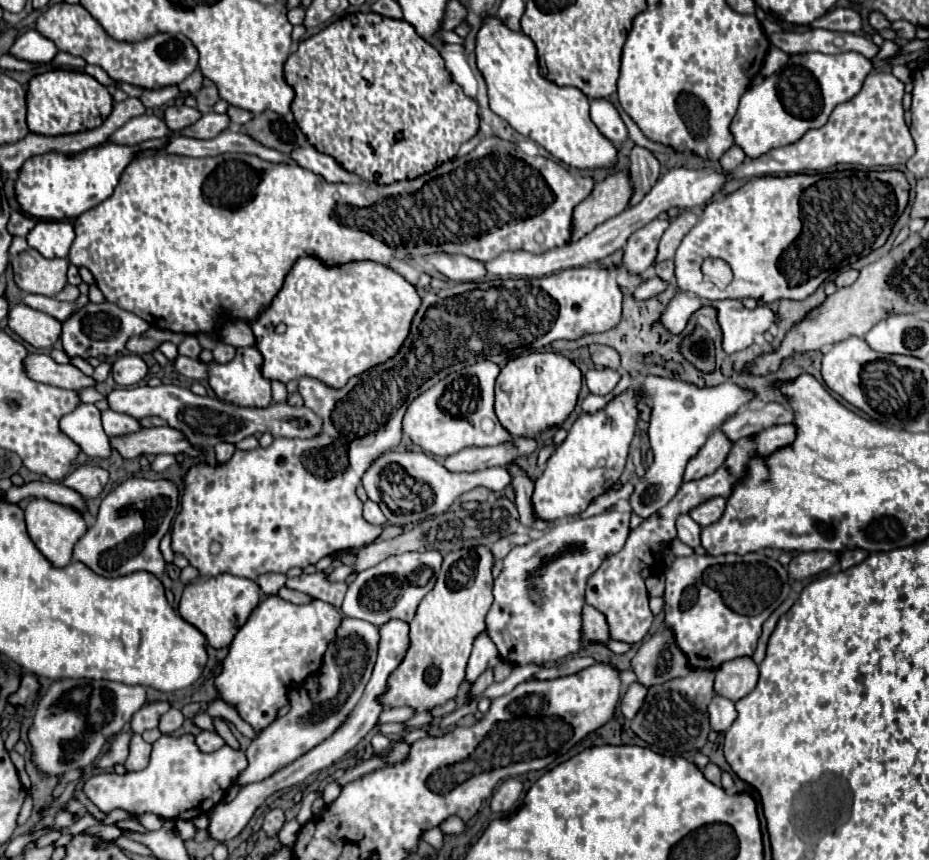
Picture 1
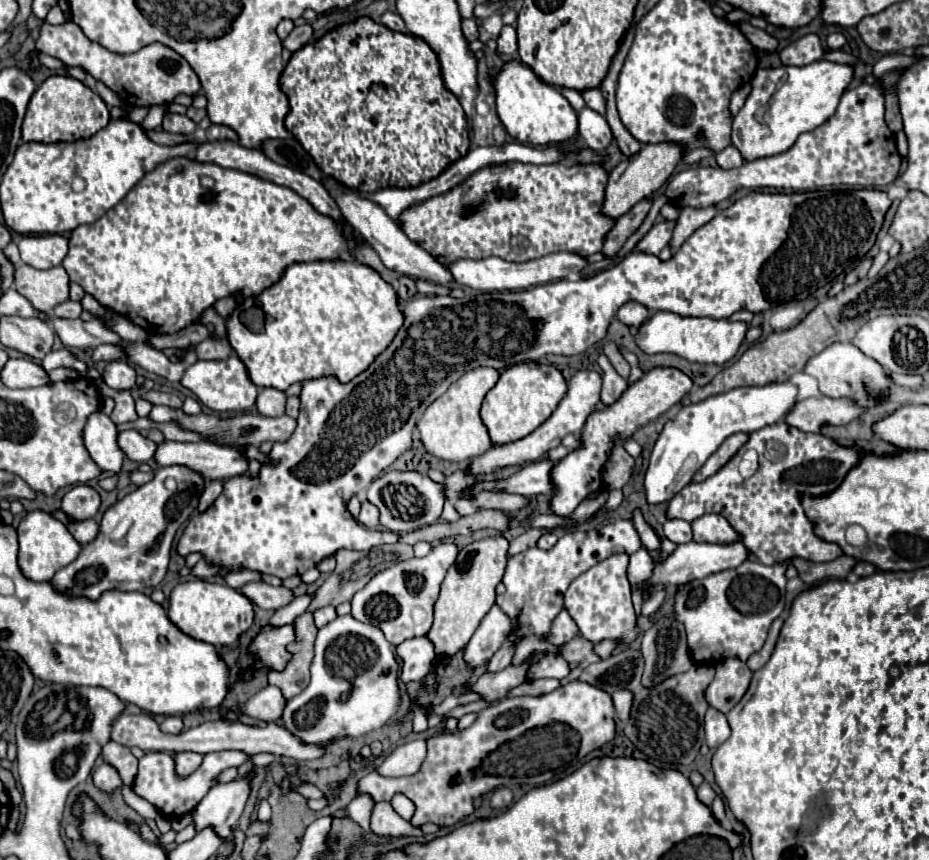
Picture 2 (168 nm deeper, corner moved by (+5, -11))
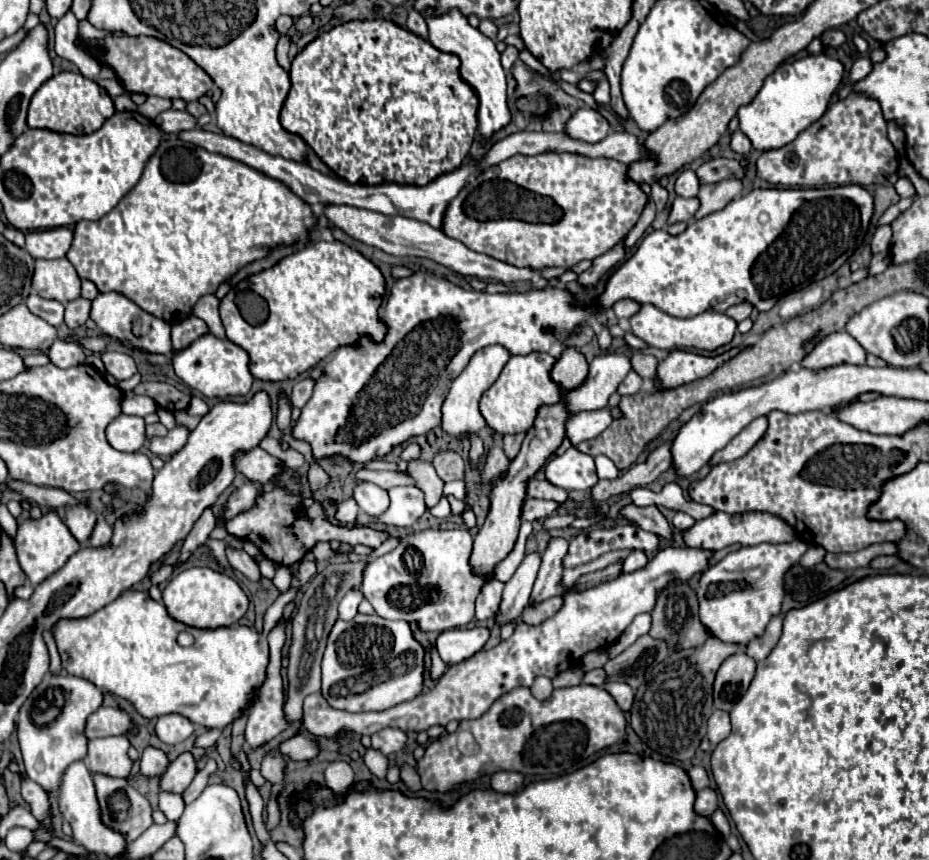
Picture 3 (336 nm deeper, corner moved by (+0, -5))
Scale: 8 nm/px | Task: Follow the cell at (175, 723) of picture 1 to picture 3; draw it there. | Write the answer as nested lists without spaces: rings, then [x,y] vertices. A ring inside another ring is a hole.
[[[165,714],[157,720],[155,734],[165,744],[179,744],[193,734],[193,724],[181,714]]]

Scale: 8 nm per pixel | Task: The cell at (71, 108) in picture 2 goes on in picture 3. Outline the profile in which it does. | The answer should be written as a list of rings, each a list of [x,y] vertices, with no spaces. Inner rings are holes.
[[[59,72],[49,78],[31,98],[27,124],[31,128],[49,128],[65,134],[91,134],[115,114],[111,96],[97,82],[75,72]]]

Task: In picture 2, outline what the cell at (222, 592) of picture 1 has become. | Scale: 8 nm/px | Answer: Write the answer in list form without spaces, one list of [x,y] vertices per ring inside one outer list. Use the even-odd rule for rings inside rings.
[[[192,580],[178,584],[170,596],[168,618],[188,636],[214,644],[214,646],[230,646],[234,644],[254,622],[252,602],[238,590],[218,584]]]

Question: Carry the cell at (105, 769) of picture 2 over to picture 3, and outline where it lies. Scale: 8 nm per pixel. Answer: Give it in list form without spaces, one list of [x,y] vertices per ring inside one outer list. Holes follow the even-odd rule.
[[[93,774],[101,822],[125,836],[127,842],[139,838],[151,824],[151,806],[125,778]]]

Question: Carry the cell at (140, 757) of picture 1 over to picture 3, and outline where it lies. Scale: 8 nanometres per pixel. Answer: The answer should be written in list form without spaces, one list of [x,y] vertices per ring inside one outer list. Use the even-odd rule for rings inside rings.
[[[107,736],[107,738],[95,738],[89,742],[89,752],[85,758],[85,764],[91,774],[105,774],[113,778],[127,778],[131,772],[131,760],[127,756],[129,750],[129,740],[127,736]]]

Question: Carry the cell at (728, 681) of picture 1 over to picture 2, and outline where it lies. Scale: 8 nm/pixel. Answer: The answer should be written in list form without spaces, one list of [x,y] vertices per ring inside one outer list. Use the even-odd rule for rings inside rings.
[[[726,658],[718,662],[716,676],[712,684],[706,688],[706,700],[712,708],[720,712],[730,712],[746,694],[750,686],[752,672],[738,658]]]

